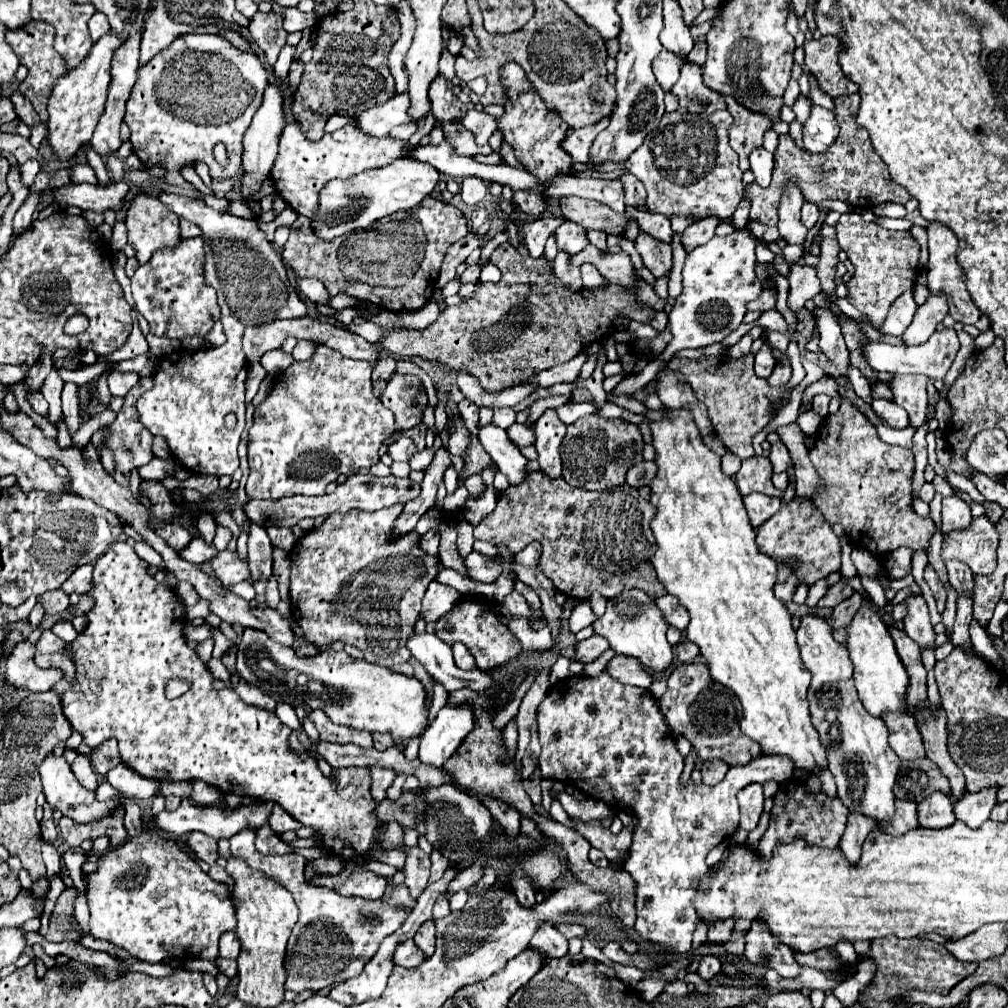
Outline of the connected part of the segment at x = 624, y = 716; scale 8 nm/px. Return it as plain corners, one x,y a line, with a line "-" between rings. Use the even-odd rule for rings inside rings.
604,669
598,677
590,679
586,675
580,675
580,677
566,677
564,681
558,681
556,685
552,685
552,689
548,691
546,699
540,703
538,707
538,715
536,715
536,721
538,721
538,735
540,735
540,745
542,745
542,755
540,755
540,771
542,771
542,777
550,777
550,779
556,779
556,781
562,781
562,783
568,783
568,785
574,785
576,789
580,789
582,793
590,795
590,797
598,797
602,801
606,801
608,805
612,805
614,809
618,811
630,811
634,817
636,817
636,829
634,829
634,839
632,839
632,845
630,845
630,855
624,863
624,869
632,875
632,879
636,881
636,913
638,913
638,919
636,919
636,931
646,939
646,941
652,941
652,943
660,943
662,945
662,951
668,949
668,953
688,953
690,947
692,947
692,933
694,933
694,927
696,927
696,921
698,921
698,915
694,913
694,893
698,893
698,881
708,873
708,865
704,863
708,851
712,847
716,847
718,843
726,841
730,835
734,835
734,831
738,829
738,801
736,801
736,793
750,785
750,783
764,783
768,779
774,779
776,783
784,783
792,777
792,771
794,771
794,765
790,761
790,757
786,755
760,755
760,757
754,757
748,765
736,765
736,767
730,767
728,773
726,773
726,779
722,781
722,809
716,809
718,807
718,793
714,791
714,787
706,787
706,785
692,785
688,783
686,787
680,785
680,775
682,775
682,769
684,769
684,757
678,753
676,749
676,741
674,741
674,735
670,733
670,727
666,725
660,709
658,709
658,701
654,695
650,695
648,689
638,689
634,685
622,685
620,681
614,681
608,673
608,669

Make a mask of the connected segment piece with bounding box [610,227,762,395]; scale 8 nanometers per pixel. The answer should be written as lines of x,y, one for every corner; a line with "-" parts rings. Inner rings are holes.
744,227
736,229
734,233
726,237
714,235
706,245
696,247
688,253
684,263
684,289
678,295
670,315
668,315
668,327
672,333
672,341
660,353
660,357
652,359
640,373
628,373
624,379
610,391
612,395
630,395
638,391
642,385
652,381
656,373
668,363
678,351
682,349
694,349
704,347
716,341
724,341
744,319
746,315
746,303
752,299
758,299
758,293
762,293
762,283
756,277
756,245
758,239
754,233

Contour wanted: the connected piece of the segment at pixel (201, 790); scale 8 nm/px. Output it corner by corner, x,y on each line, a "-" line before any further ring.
194,781
194,791
192,791
192,801
196,805
214,805
218,803
222,793
218,793
218,789
214,789
212,785
206,785
206,781

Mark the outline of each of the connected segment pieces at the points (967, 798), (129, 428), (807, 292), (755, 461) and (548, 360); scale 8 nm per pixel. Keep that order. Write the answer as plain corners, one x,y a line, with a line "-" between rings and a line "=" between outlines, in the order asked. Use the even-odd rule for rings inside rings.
994,785
978,793
964,793
964,797
954,805
956,817
964,821
968,827
978,829
990,817
990,811
996,805
996,791
998,787
=
142,377
140,383
138,383
136,387
132,387
130,393
126,395
124,407
122,407
122,411
118,413
116,421
114,421
112,425
108,425
110,435
106,437
106,435
100,433
100,431
96,431
96,433
92,435
92,443
94,443
98,449
100,449
102,441
108,439
108,447
114,451
114,459
116,459
116,475
114,475
114,479
116,479
124,489
130,487
130,471
136,469
136,467
140,467
140,465
144,465
144,463
150,463
150,459
154,457
154,455
152,455
152,449
150,449
150,447
152,447
152,433
138,421
138,415
136,415
136,399
140,397
140,393
152,389
152,385
154,385
152,377
=
792,263
790,273
788,273
788,281
790,281
788,307
794,313
798,313
808,299
812,299
814,295
818,295
822,291
816,269
812,269
812,267
802,267
798,263
=
750,457
742,461
740,471
736,473
736,483
742,495
748,493
764,493
772,497
782,497
784,491
776,489
772,483
772,465
766,457
=
502,243
494,249
490,261
502,271
502,279
498,283
478,283
476,291
464,299
456,307
446,307
440,317
428,325
424,331
396,331
390,333
382,347
398,357
424,357
430,361
446,363
454,373
470,373
478,379
482,389
488,393
498,393
506,387
526,383
532,377
536,377
542,369
560,365
588,349
594,341
606,337
608,333
614,333
614,323
618,315
624,315
638,323
650,323
654,317
654,309
646,309
634,293
624,293
624,289
618,289
618,285
604,285
596,289
580,289
570,291
568,287
554,283
554,269
552,263
546,259
546,255
534,259
530,255
522,255
512,243

